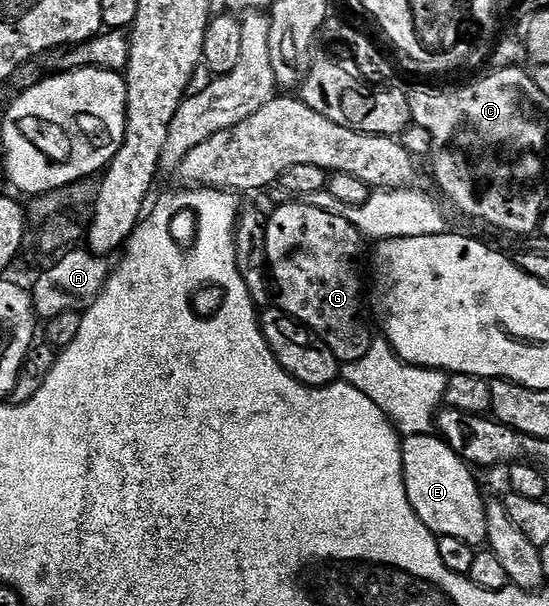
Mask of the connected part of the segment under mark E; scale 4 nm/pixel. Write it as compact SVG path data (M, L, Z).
M439 434L409 435L403 440L404 484L418 518L439 537L459 537L479 548L488 541L488 503L472 476L473 468Z

